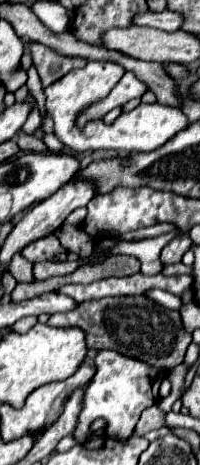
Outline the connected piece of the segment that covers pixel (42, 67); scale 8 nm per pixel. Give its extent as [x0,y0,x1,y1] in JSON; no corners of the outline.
[27,42,87,88]

